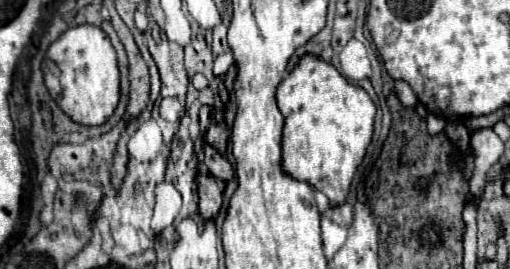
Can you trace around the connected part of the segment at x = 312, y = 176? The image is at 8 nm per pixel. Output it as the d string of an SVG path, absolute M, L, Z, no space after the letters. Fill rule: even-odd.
M303 56L297 68L279 84L277 106L285 116L281 138L283 174L311 184L329 198L331 206L343 204L373 136L375 104L367 92L349 84L321 58Z

